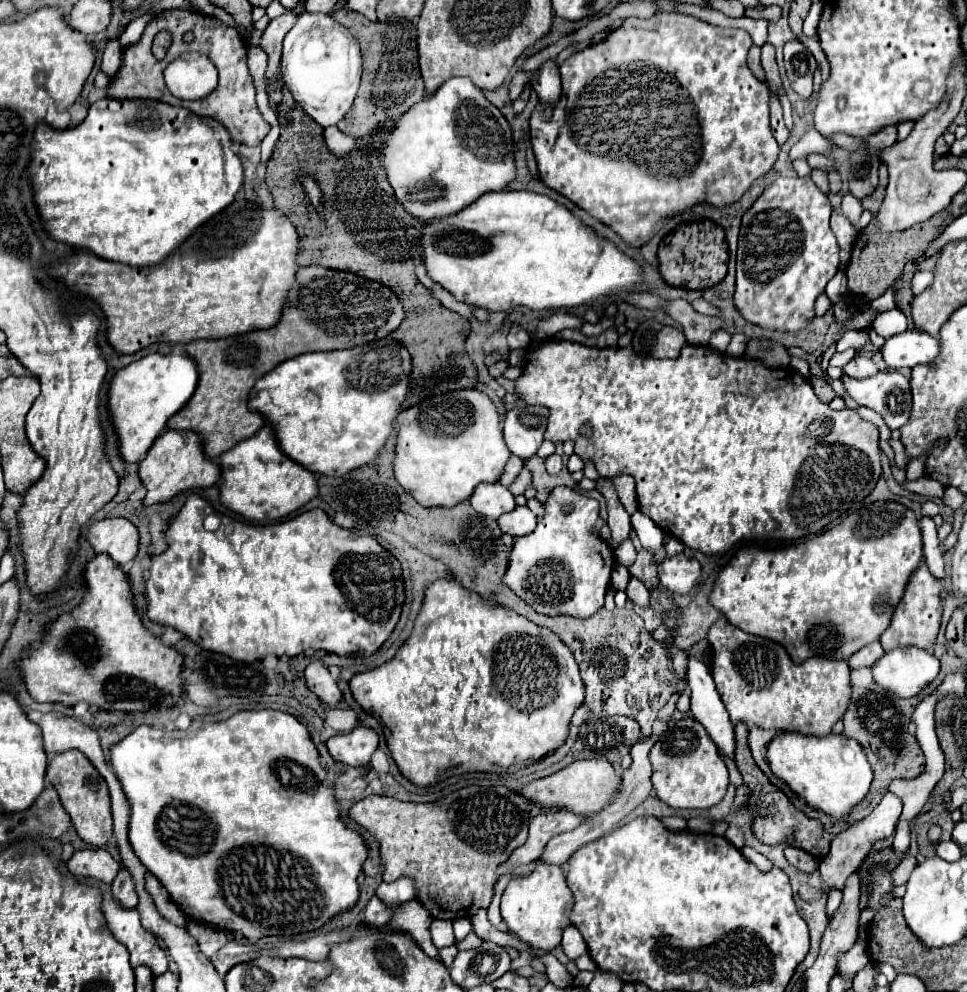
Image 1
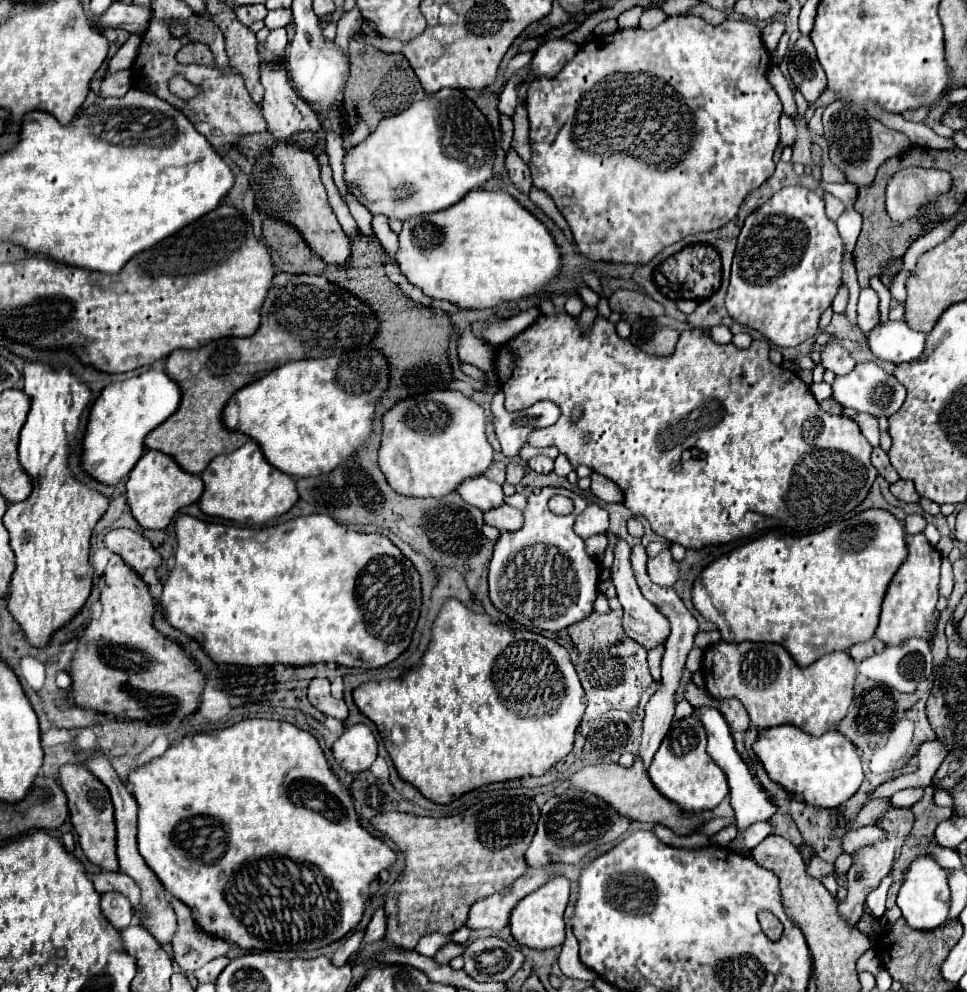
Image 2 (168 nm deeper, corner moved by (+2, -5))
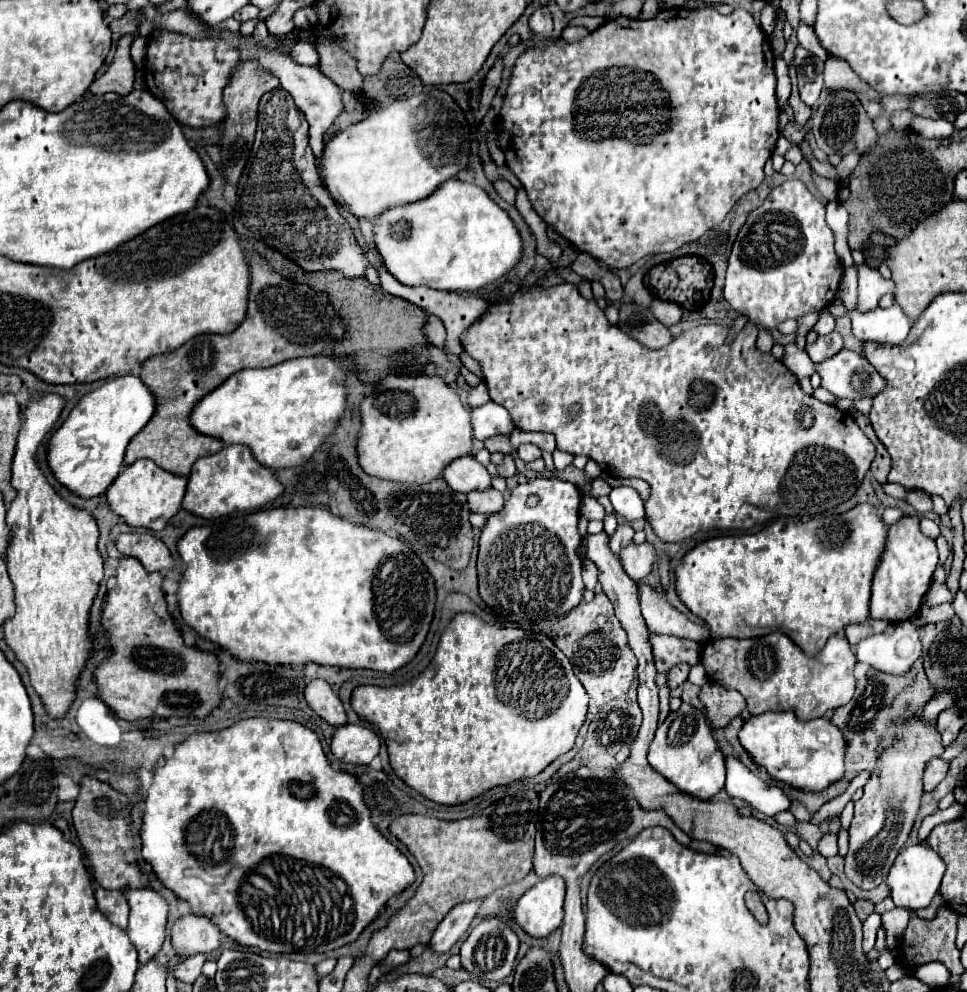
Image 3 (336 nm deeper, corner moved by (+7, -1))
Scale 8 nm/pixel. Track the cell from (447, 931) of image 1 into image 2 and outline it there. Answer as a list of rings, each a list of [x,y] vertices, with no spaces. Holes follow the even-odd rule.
[[[433,932],[433,934],[427,934],[427,936],[423,936],[421,940],[419,940],[419,944],[417,944],[417,954],[435,954],[441,946],[445,946],[447,944],[447,936],[441,936],[441,934],[437,934],[437,932]]]

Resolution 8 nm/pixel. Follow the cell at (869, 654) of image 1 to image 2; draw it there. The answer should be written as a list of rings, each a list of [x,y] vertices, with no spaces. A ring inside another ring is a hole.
[[[871,638],[871,640],[867,640],[867,642],[859,642],[859,644],[851,646],[849,654],[851,654],[851,658],[855,660],[855,664],[859,664],[863,658],[867,658],[869,654],[873,654],[875,650],[883,650],[884,647],[885,644],[881,640]]]

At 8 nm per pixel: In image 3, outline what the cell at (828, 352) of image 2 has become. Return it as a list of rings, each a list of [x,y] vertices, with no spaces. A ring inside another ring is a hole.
[[[834,330],[834,332],[830,332],[828,336],[818,336],[818,340],[816,340],[812,346],[806,346],[806,352],[808,352],[808,356],[818,364],[818,362],[824,362],[826,358],[832,358],[832,356],[838,354],[842,348],[844,348],[842,336]]]

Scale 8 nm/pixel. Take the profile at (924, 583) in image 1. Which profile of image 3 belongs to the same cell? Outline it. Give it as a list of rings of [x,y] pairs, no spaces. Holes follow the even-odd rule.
[[[904,516],[898,524],[890,526],[886,550],[872,580],[870,616],[874,620],[886,620],[886,622],[902,622],[914,618],[914,614],[922,604],[924,594],[932,584],[932,574],[936,564],[938,564],[936,542],[920,532],[916,516]]]

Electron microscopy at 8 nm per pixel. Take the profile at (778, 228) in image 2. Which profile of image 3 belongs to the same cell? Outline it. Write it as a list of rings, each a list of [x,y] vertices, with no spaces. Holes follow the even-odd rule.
[[[786,180],[784,184],[776,186],[764,204],[748,214],[748,220],[732,246],[724,286],[724,300],[736,312],[746,316],[748,322],[772,332],[778,330],[784,320],[798,320],[806,314],[820,312],[836,300],[838,284],[842,278],[842,262],[834,252],[834,234],[828,228],[824,214],[824,202],[818,200],[800,180]]]

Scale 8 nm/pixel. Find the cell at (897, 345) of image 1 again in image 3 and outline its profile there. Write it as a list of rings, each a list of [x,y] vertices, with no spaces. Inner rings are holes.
[[[898,304],[886,310],[876,308],[866,314],[852,312],[850,318],[854,338],[858,338],[860,342],[878,342],[890,346],[900,346],[908,338],[912,326]]]

